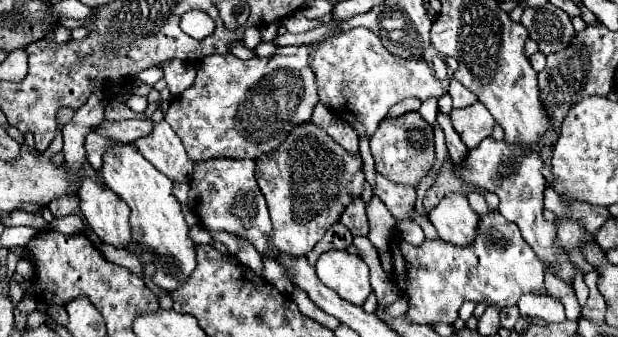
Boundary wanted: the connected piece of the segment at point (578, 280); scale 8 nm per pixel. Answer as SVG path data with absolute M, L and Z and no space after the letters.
M574 264L574 267L576 267L576 277L574 279L573 288L580 306L583 307L587 301L589 289L584 283L584 272L576 264Z

